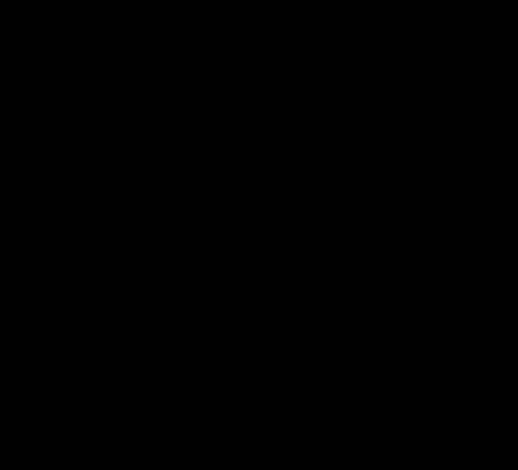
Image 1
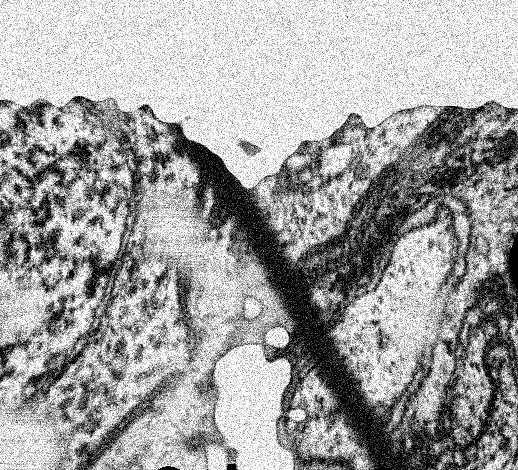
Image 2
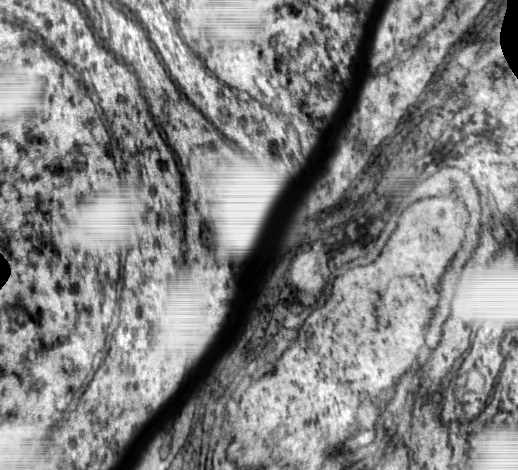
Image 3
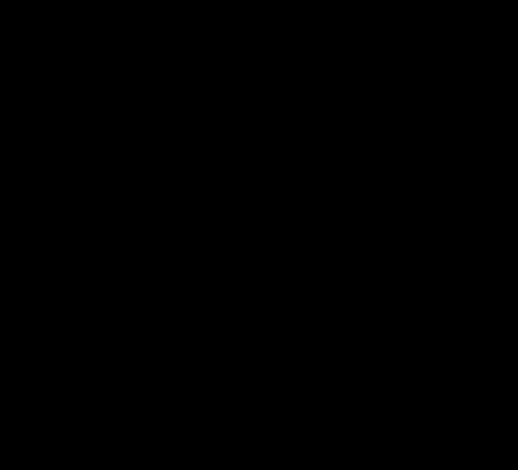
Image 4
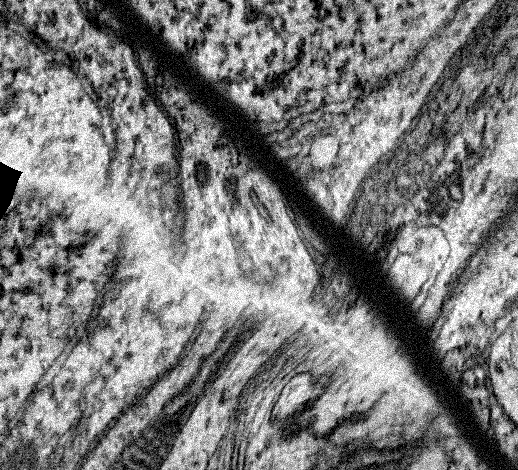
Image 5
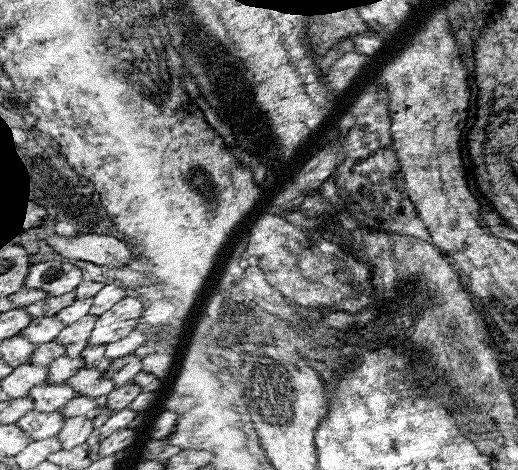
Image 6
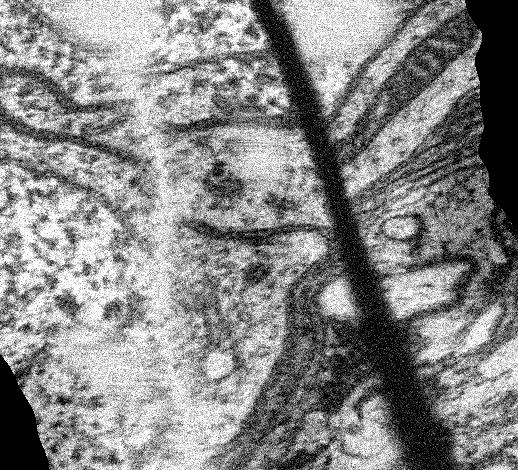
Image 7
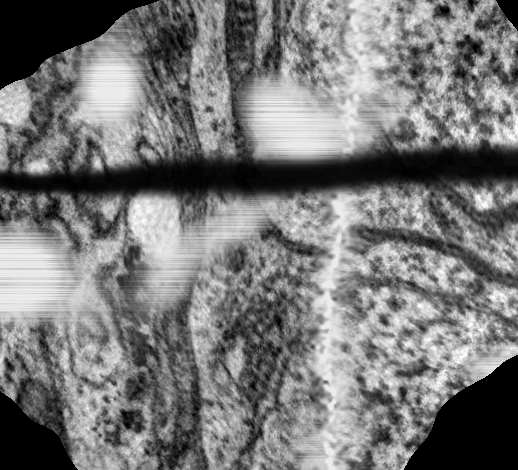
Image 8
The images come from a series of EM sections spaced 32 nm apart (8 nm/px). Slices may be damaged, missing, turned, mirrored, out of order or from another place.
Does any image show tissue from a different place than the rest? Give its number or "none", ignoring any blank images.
6

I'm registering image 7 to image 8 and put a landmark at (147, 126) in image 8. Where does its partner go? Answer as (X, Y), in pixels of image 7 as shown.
(415, 207)

